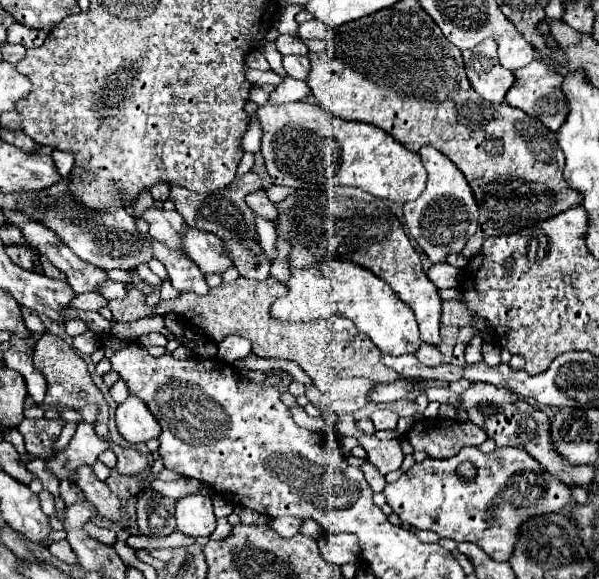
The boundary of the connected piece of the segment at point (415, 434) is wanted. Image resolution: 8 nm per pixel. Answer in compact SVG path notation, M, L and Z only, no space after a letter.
M421 419L407 433L407 441L415 451L427 453L431 459L449 459L465 445L481 445L487 433L471 421L457 419Z

